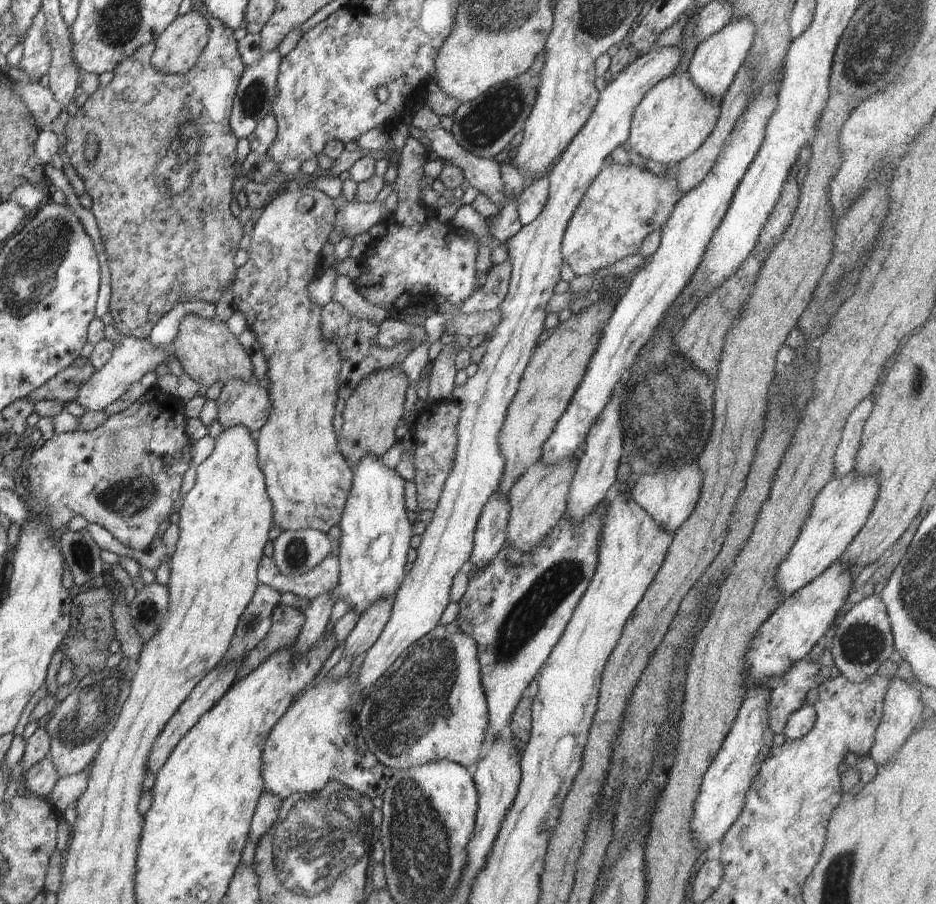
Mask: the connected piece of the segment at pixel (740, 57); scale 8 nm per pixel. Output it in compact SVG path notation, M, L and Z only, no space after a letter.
M750 17L731 19L722 30L710 35L696 47L688 64L687 74L705 95L721 102L726 91L730 88L736 72L746 60L754 39L755 24Z

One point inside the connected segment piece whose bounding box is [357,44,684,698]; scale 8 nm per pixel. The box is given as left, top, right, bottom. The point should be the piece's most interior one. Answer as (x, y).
(534, 251)

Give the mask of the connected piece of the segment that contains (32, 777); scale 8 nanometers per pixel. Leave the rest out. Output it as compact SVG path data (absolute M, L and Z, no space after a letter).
M50 756L31 766L27 771L27 774L24 774L24 788L26 788L27 793L45 799L50 796L61 777Z

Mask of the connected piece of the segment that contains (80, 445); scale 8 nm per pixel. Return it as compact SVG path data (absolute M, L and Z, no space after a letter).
M158 384L154 385L144 396L138 398L127 409L113 414L106 419L106 422L91 431L68 431L65 433L54 433L52 438L48 439L40 448L32 449L29 458L29 467L26 470L30 484L28 498L30 498L30 514L37 517L40 512L46 512L49 526L47 529L54 532L63 525L68 525L70 519L74 516L84 516L89 523L96 523L103 526L108 532L111 532L124 546L134 548L134 550L149 550L150 543L154 540L160 524L169 518L170 509L174 501L181 496L185 490L186 474L193 470L191 460L192 441L185 433L187 417L183 413L185 403L178 397L165 393Z

